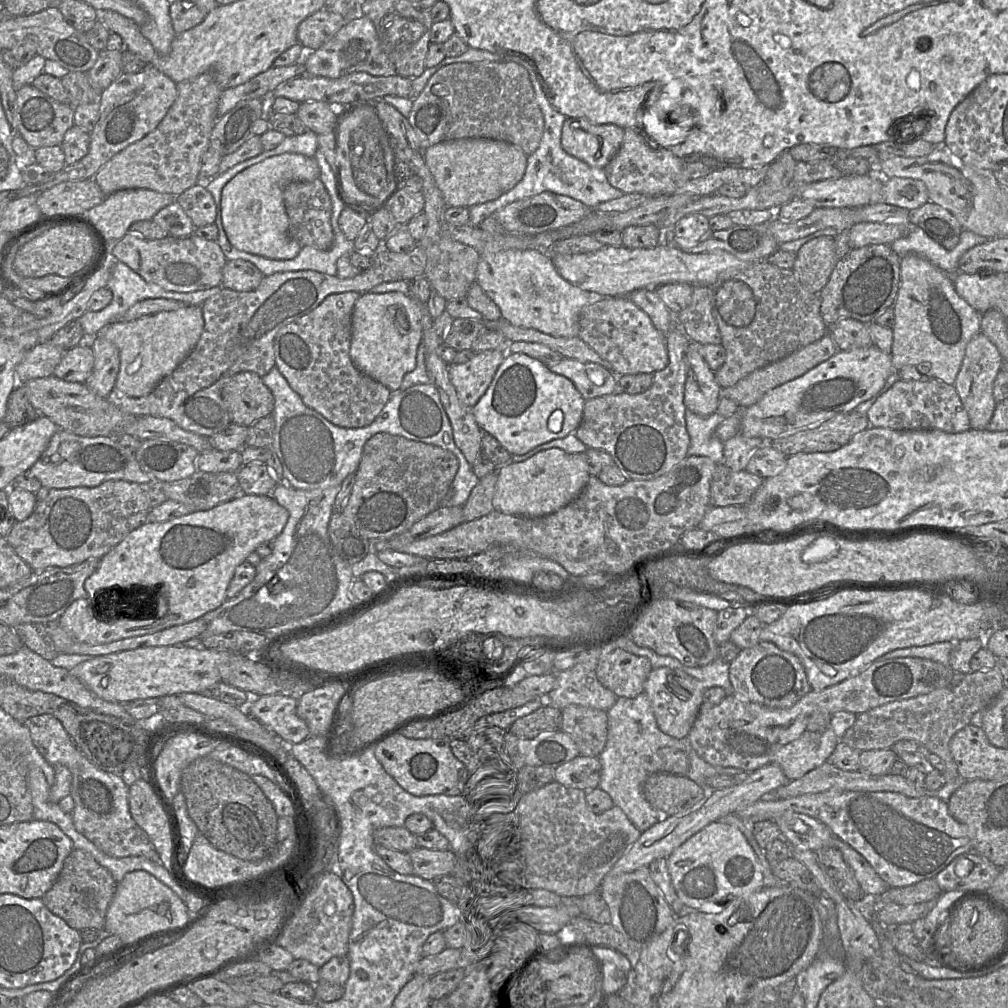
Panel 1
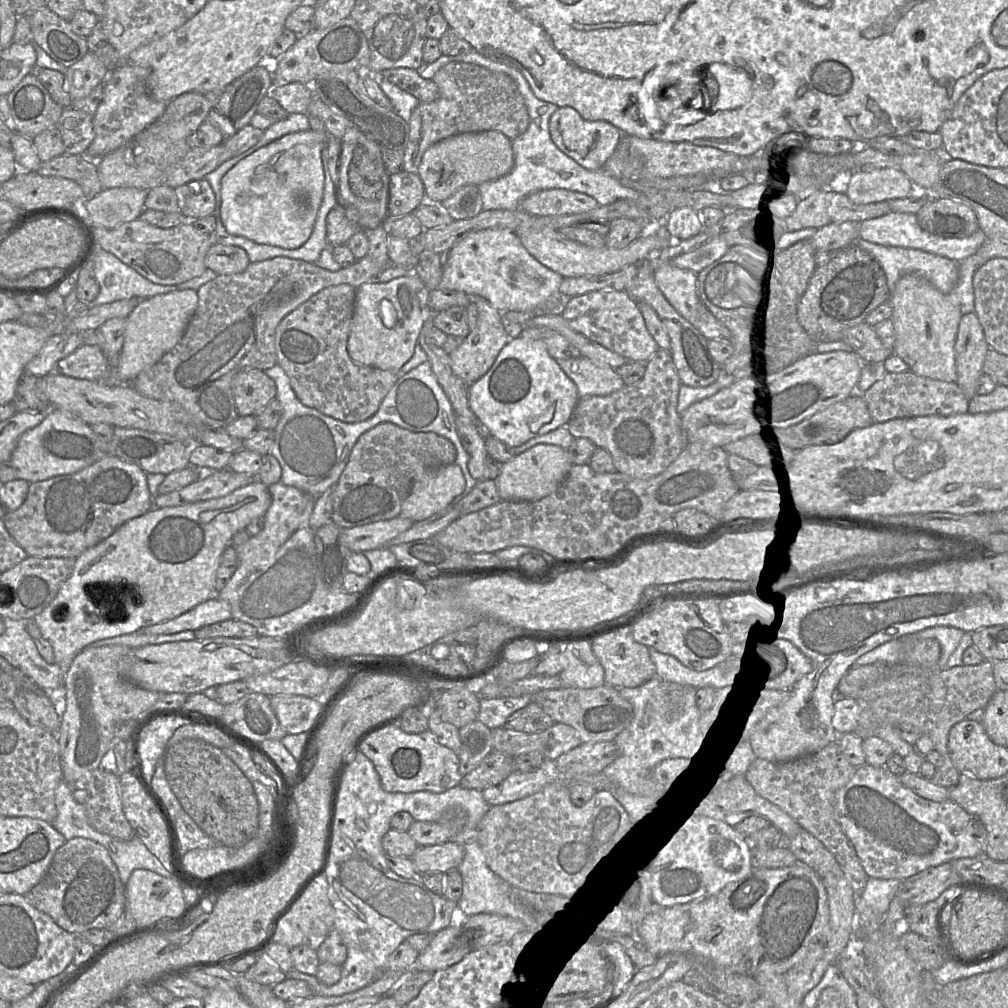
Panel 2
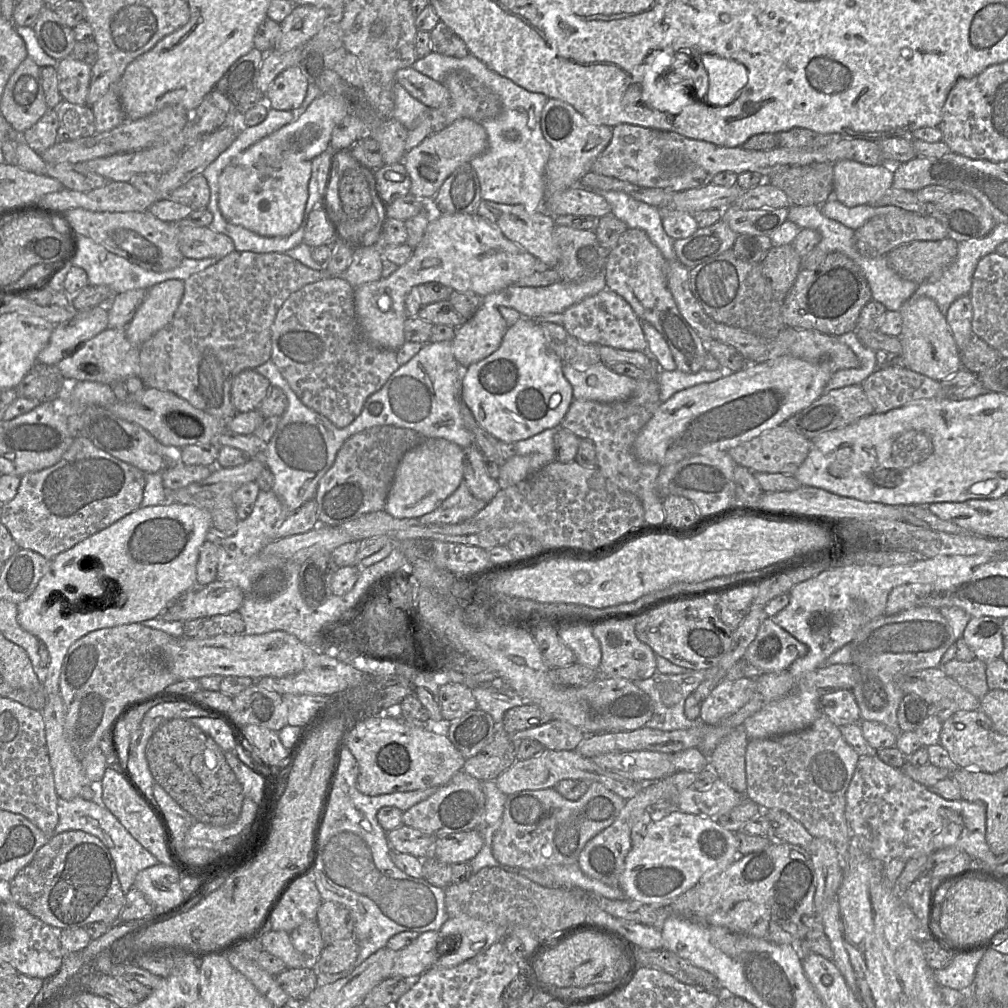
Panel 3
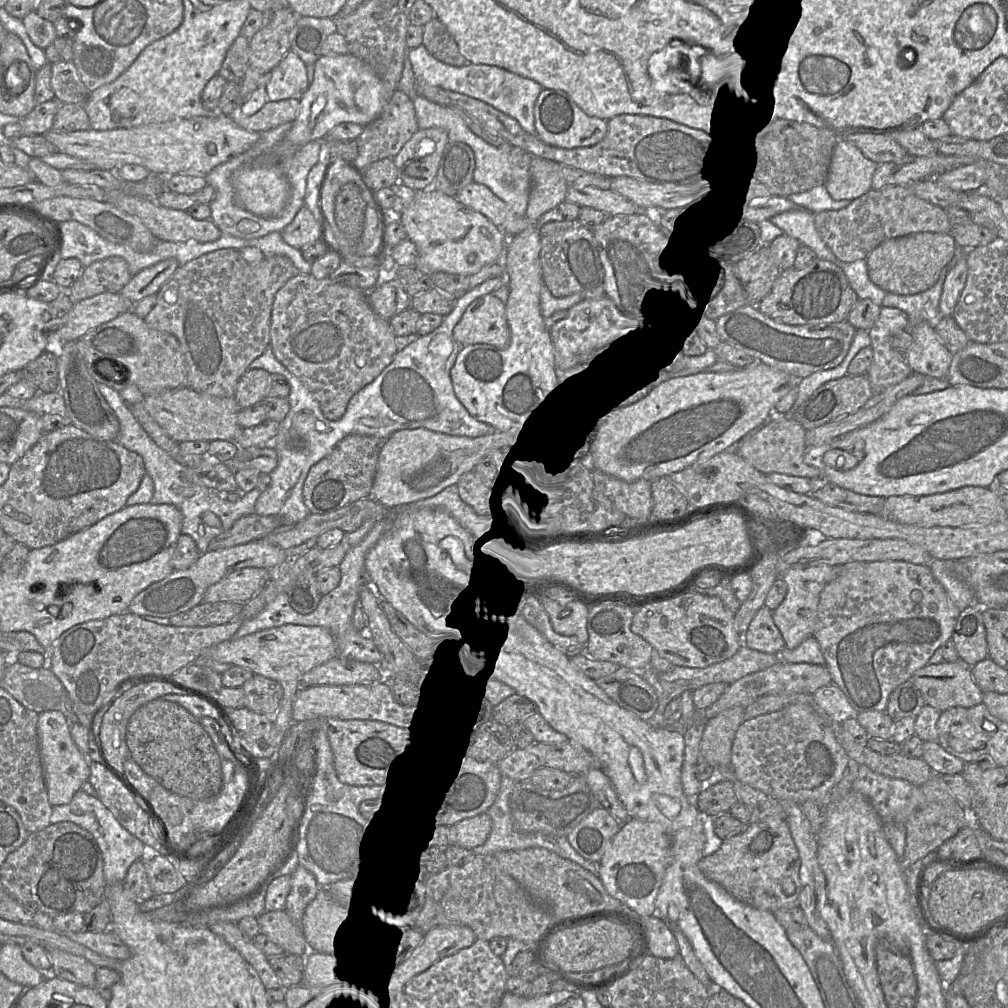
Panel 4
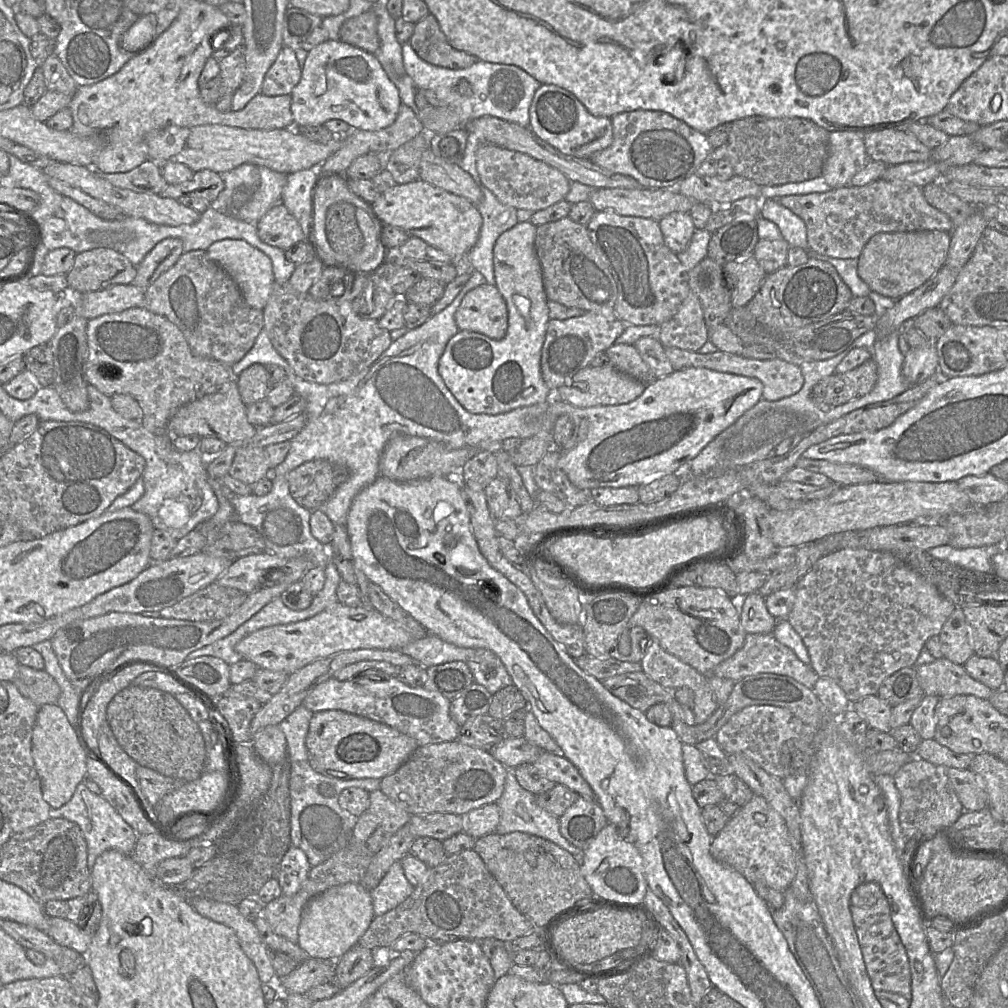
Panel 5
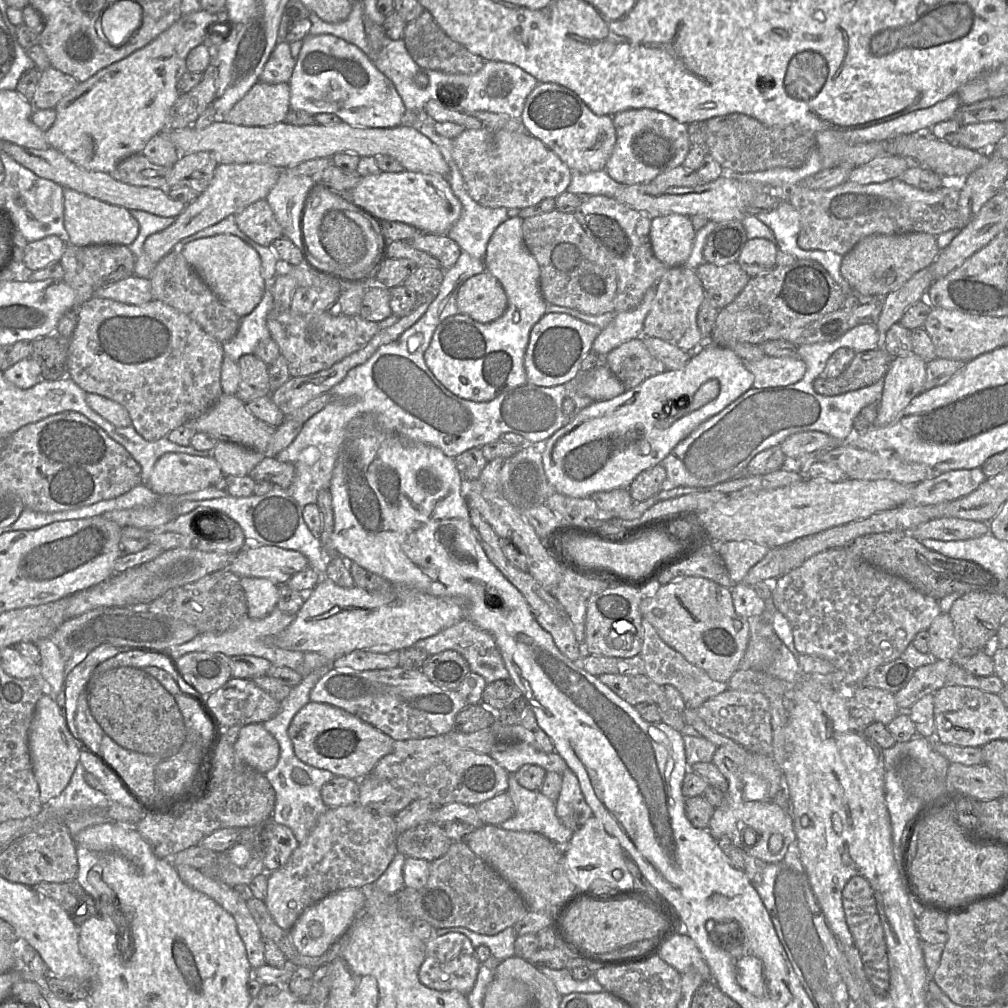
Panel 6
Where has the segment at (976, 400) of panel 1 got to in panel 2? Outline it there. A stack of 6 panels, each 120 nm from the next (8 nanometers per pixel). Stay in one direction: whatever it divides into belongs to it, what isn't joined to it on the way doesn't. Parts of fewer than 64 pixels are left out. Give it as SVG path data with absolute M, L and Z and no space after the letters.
M976 313L963 314L955 341L956 383L969 400L977 394L989 348Z

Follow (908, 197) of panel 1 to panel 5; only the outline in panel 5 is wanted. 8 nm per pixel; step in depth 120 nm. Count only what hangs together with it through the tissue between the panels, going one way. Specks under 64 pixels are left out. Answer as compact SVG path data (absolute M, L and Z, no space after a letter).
M859 130L830 131L829 153L822 177L831 188L849 186L854 175L870 160Z

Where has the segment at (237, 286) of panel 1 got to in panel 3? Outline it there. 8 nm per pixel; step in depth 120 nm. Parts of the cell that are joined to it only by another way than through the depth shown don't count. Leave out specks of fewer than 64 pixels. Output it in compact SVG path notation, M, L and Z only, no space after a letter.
M187 221L174 222L179 224L179 249L185 258L217 260L235 251L233 241L210 227L197 227Z

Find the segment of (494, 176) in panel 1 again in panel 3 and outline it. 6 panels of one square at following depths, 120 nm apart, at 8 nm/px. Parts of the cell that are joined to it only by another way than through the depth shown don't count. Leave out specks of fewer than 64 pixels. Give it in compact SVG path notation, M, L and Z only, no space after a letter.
M469 118L454 121L443 130L427 137L418 146L405 153L402 164L410 179L410 193L424 201L432 200L446 178L460 165L470 162L488 147L488 136L481 123Z

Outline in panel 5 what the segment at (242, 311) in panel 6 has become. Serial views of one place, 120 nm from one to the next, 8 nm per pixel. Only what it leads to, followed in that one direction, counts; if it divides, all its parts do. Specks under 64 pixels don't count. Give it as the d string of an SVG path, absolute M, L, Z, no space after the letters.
M238 239L216 241L210 245L206 252L232 277L246 303L252 308L263 310L275 283L270 258L248 242Z

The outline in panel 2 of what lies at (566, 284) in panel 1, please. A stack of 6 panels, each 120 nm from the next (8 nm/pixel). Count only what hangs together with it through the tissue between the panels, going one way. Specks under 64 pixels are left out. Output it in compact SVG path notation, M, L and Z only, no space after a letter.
M486 229L469 234L447 252L439 288L480 296L501 313L510 311L536 313L542 304L556 299L561 294L559 288L563 278L532 256L511 230Z

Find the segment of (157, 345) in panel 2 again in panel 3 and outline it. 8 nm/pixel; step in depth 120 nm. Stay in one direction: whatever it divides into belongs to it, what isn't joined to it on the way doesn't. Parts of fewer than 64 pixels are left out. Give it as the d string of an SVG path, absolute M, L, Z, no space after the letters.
M168 279L151 287L125 329L129 342L141 347L172 319L184 294L184 281Z

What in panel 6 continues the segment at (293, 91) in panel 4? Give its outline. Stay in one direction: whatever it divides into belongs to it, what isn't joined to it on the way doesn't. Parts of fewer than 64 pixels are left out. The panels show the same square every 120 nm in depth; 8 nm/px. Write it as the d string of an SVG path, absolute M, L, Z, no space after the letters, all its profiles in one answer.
M279 41L265 64L259 80L269 84L289 83L295 64L289 43Z

